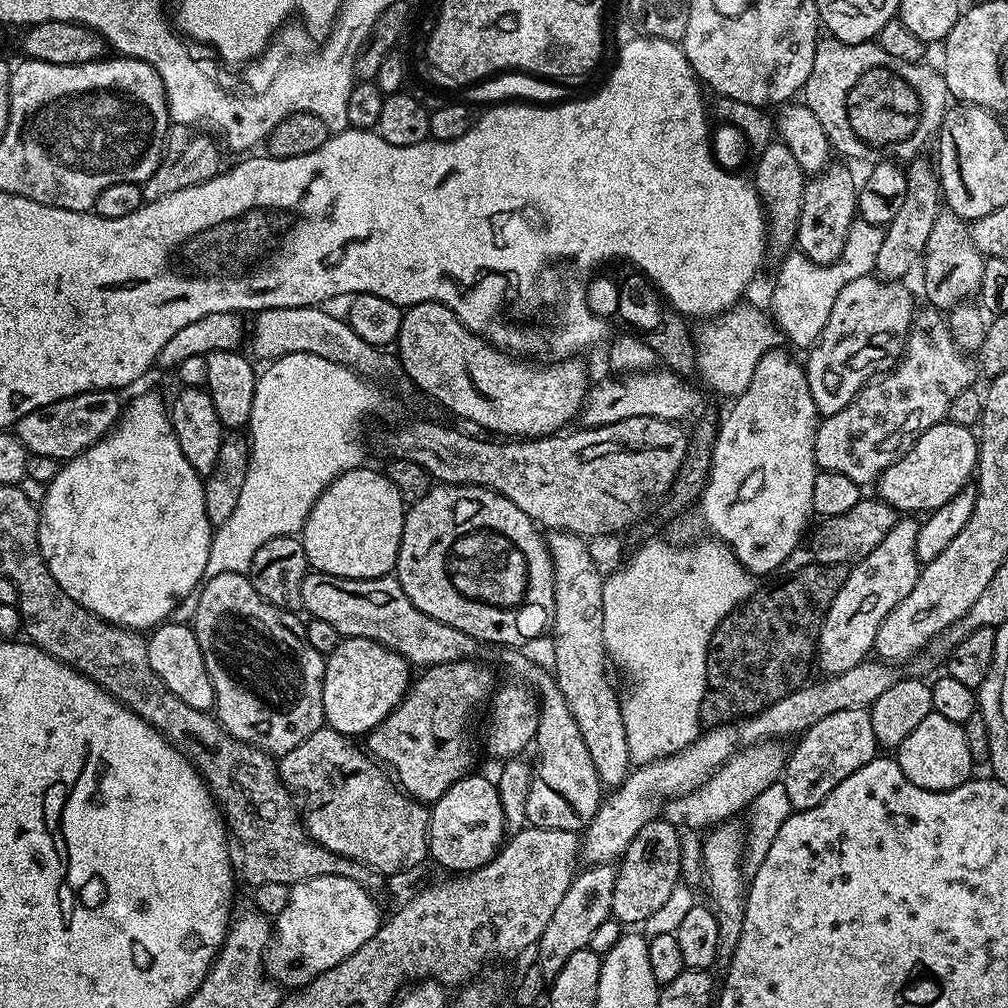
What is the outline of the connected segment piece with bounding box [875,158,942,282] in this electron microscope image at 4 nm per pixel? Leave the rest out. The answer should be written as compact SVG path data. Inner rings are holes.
M925 158L907 161L906 171L906 199L898 214L884 228L882 247L878 250L875 275L885 280L903 281L904 275L912 267L921 263L924 247L930 238L930 230L934 230L934 222L942 210L942 193L940 190L940 177L937 169Z

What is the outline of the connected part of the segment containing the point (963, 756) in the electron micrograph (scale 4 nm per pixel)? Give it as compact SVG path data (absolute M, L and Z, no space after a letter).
M932 711L906 738L900 747L895 749L896 765L914 782L914 786L922 786L922 790L945 792L962 786L973 779L974 765L970 758L969 747L966 744L966 734L963 724L950 722L950 718L942 718L942 714Z

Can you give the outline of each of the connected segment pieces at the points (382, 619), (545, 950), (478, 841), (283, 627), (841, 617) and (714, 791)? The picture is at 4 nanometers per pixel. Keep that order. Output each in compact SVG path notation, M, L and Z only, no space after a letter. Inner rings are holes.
M312 570L302 582L302 602L303 611L309 612L307 615L311 619L334 626L340 637L370 638L402 654L409 665L420 670L477 655L478 642L475 638L462 630L454 630L454 626L446 626L446 622L438 622L422 614L422 610L406 598L406 590L402 590L391 575L379 576L377 580L351 580Z
M605 862L585 869L585 872L577 871L573 875L572 885L566 890L562 902L558 902L550 922L546 922L546 930L542 930L539 942L534 945L534 963L541 968L545 981L551 982L556 977L558 970L566 966L566 961L570 954L574 954L574 950L587 948L594 930L598 930L598 926L602 926L602 922L612 916L616 868Z
M475 774L463 776L461 780L450 786L450 790L446 790L446 794L442 794L442 798L438 798L431 805L428 817L428 850L431 859L433 861L436 859L442 867L449 868L452 871L449 873L473 872L475 868L489 864L496 857L505 840L502 802L498 798L498 790L491 779L487 780L486 777L475 776Z
M242 572L207 577L196 601L198 610L190 616L190 627L198 638L212 679L216 699L214 715L231 736L269 754L283 754L325 727L322 706L325 657L306 642L304 624L295 611L275 608L266 602Z
M901 515L894 530L882 538L877 548L851 565L846 582L838 590L834 602L830 602L830 610L820 627L820 639L816 641L815 659L824 674L837 676L869 659L876 646L878 626L882 626L886 614L914 590L922 567L916 553L920 525L919 519Z
M775 739L763 740L749 748L734 753L705 784L700 784L681 796L674 796L662 808L663 819L684 828L707 829L719 822L729 821L738 812L743 813L766 786L777 783L783 777L786 763L785 749L780 749Z

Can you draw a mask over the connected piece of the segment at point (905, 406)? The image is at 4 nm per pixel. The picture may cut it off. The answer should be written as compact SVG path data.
M924 306L921 312L919 309L912 317L912 329L908 331L904 354L896 367L869 380L847 406L838 410L838 414L823 417L819 421L814 442L817 469L846 474L846 478L861 486L875 485L884 471L894 462L898 462L898 458L902 458L902 454L906 454L906 450L914 446L914 442L923 432L947 417L950 402L954 402L954 398L958 398L962 390L977 383L977 365L973 361L972 365L968 360L971 359L960 351L950 334L945 313L931 306Z

